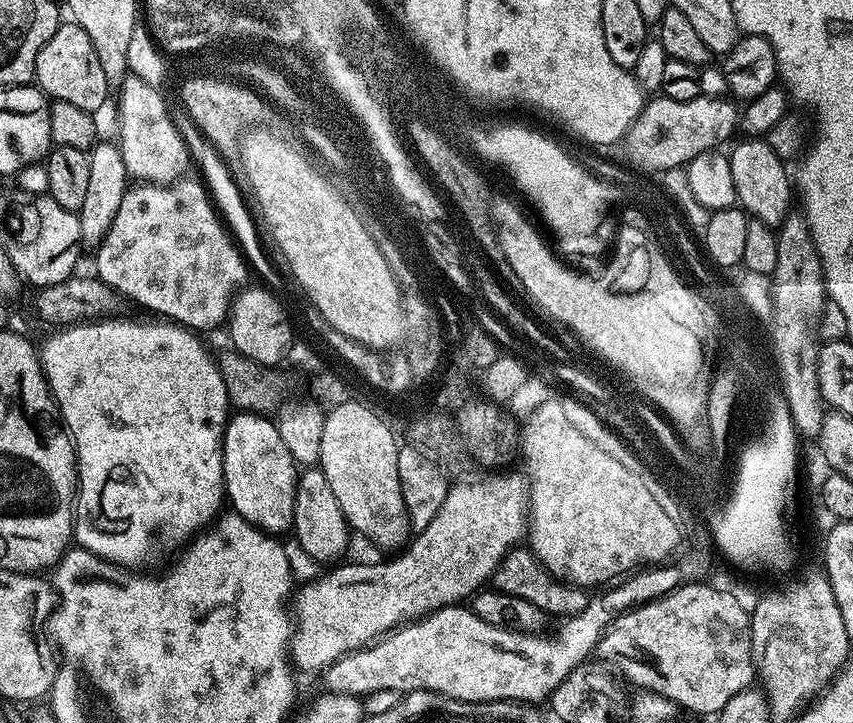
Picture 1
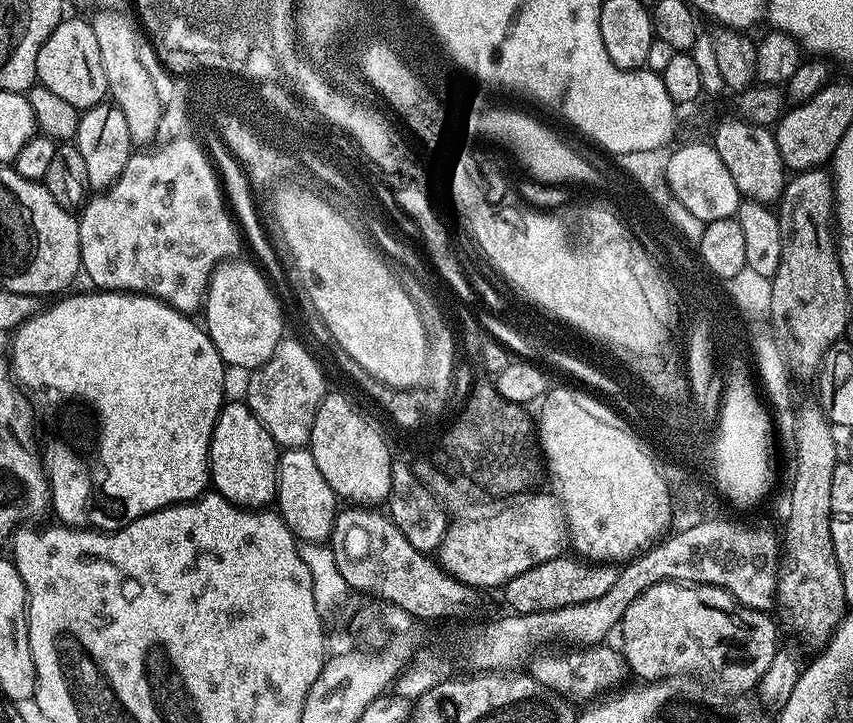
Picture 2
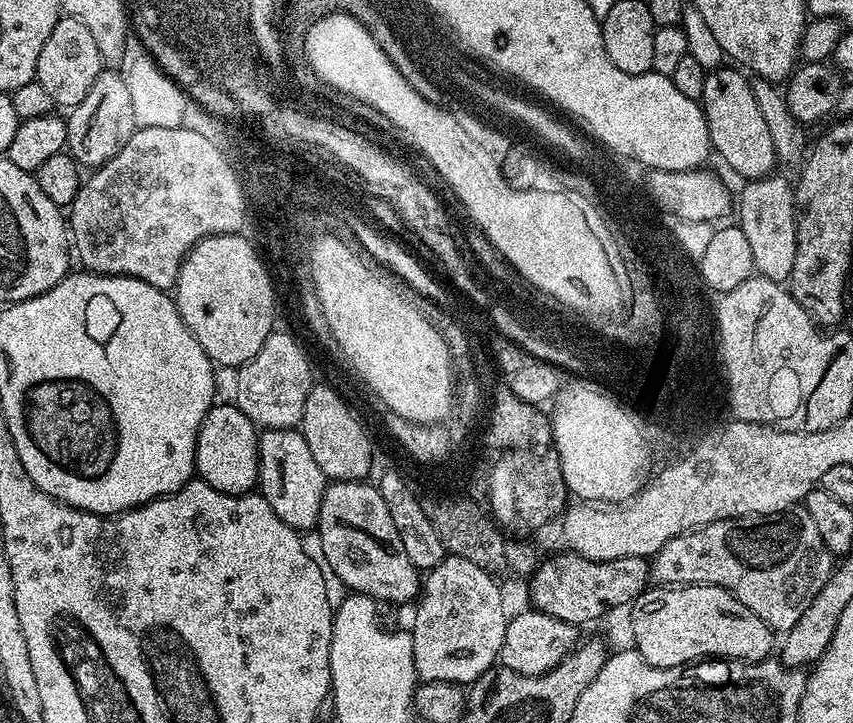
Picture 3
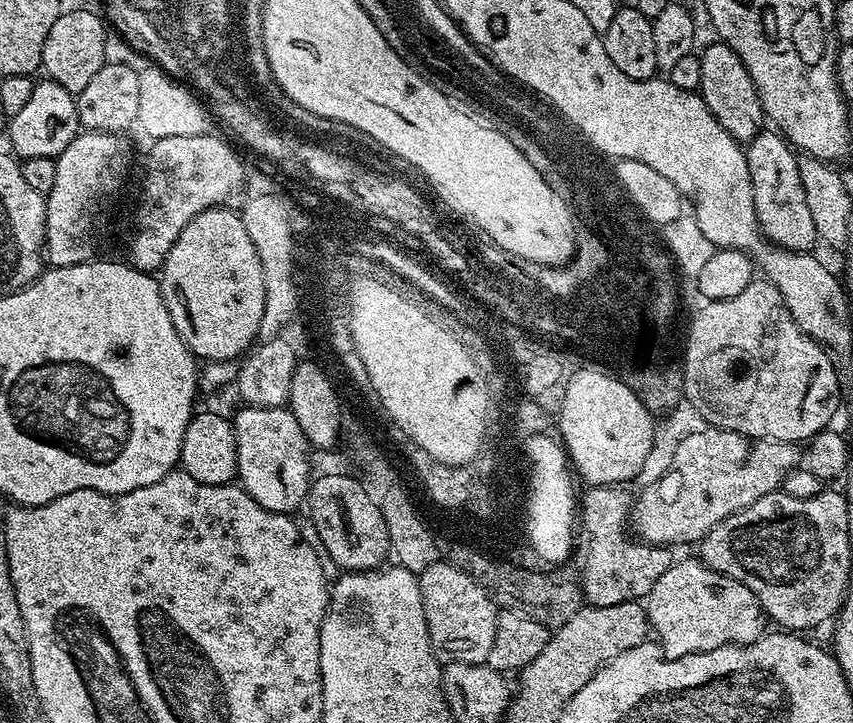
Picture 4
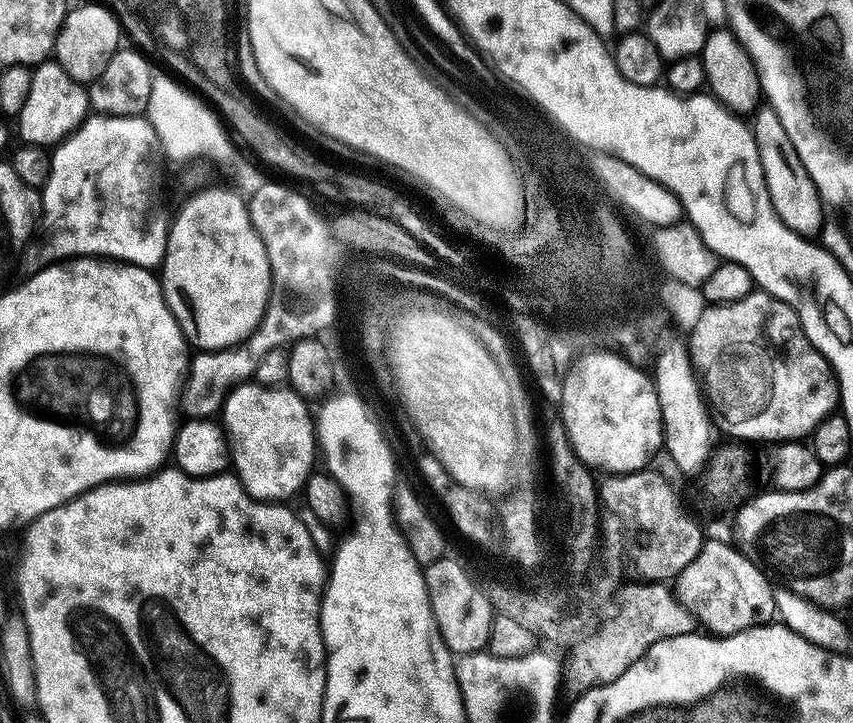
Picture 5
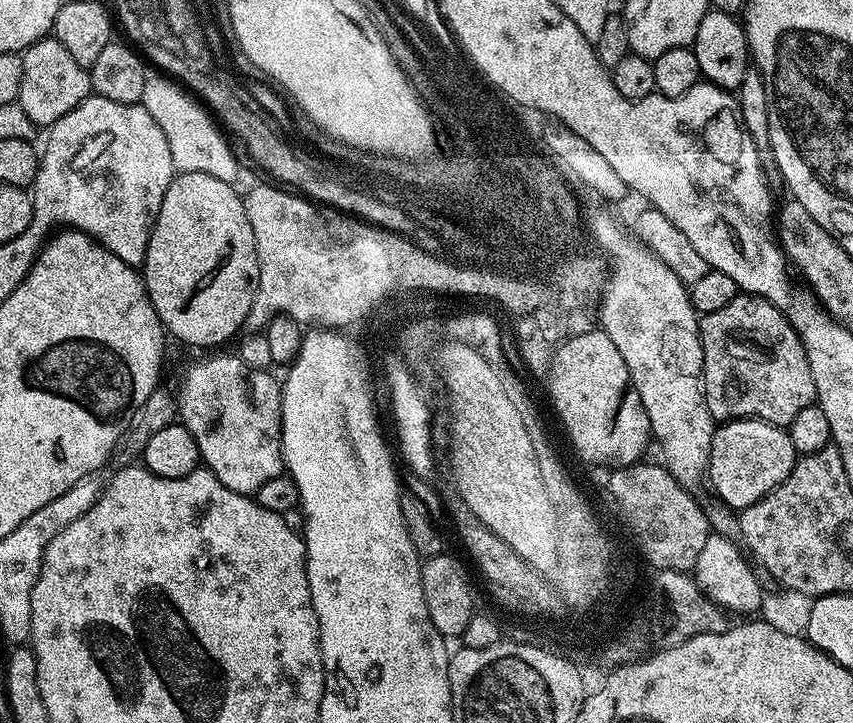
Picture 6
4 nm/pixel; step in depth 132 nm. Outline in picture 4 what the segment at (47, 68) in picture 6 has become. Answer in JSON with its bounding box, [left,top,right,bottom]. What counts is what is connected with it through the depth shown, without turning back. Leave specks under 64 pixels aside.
[8,78,82,161]

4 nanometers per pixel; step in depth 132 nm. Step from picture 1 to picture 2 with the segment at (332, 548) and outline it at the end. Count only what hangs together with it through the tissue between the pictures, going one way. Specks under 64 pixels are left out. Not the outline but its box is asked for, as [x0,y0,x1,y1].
[274,447,338,544]

